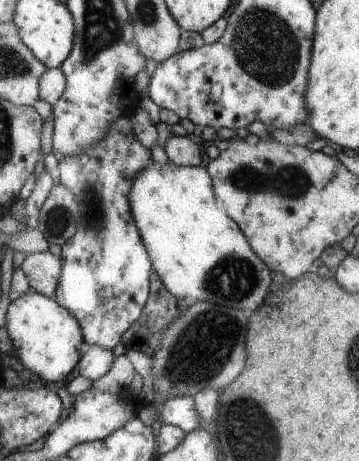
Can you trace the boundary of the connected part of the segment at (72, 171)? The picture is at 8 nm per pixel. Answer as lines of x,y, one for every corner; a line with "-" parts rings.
110,130
107,137
102,138
96,146
86,146
82,154
57,160
55,173
59,174
59,184
66,186
77,196
83,214
78,222
77,232
61,244
60,272
52,297
80,323
86,344
112,349
121,339
122,333
134,324
146,304
149,293
148,278
153,265
133,219
129,190
137,174
152,162
152,157
150,149
144,148
135,136

